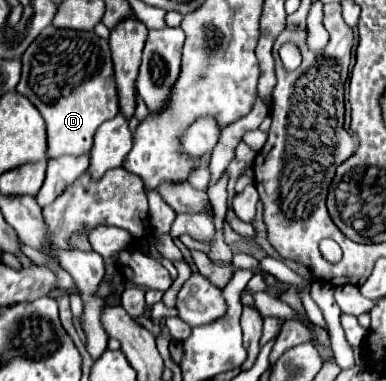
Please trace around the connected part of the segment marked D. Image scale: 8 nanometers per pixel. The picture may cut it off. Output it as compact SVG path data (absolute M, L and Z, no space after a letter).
M49 25L23 53L23 73L17 93L27 97L45 119L47 159L89 153L95 131L119 113L109 43L93 31L71 31Z

